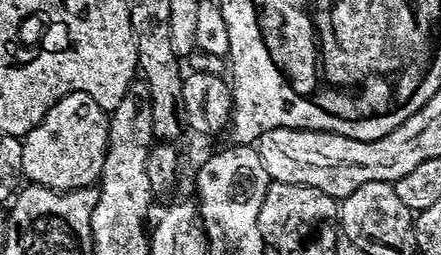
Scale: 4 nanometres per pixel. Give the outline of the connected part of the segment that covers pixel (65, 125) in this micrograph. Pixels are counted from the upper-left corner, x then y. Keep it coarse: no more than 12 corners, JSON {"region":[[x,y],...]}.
{"region":[[64,95],[20,141],[31,185],[89,189],[110,119]]}

